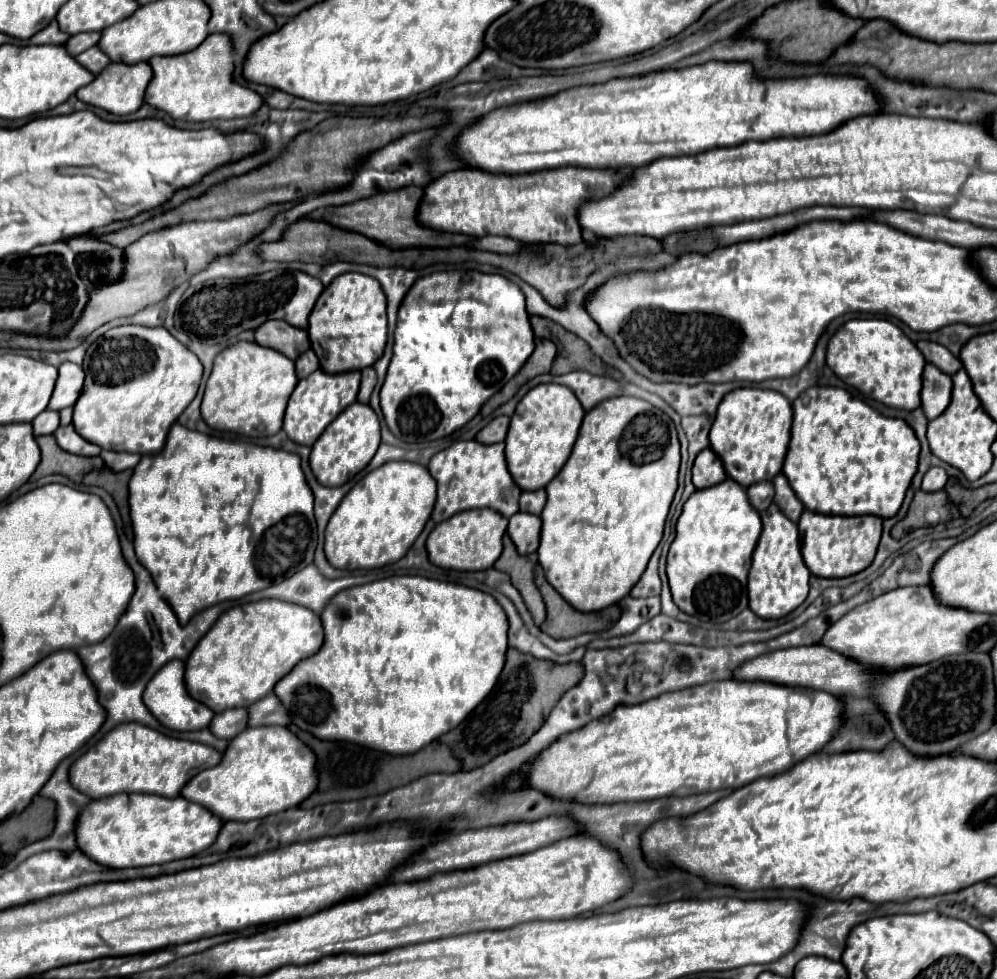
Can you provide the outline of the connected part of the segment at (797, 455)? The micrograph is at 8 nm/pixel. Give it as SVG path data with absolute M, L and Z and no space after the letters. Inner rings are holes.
M813 386L799 394L793 402L793 428L783 474L803 506L811 512L843 516L875 514L881 518L895 516L901 508L911 478L917 472L917 456L919 440L903 420L881 416L877 410L853 398L843 388Z

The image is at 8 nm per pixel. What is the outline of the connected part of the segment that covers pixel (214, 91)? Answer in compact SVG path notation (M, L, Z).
M209 34L197 48L185 52L185 54L175 54L175 56L153 56L149 60L149 66L153 68L153 78L145 90L145 102L153 108L159 108L167 114L171 114L175 120L191 120L191 122L207 122L207 120L229 120L229 118L241 118L241 116L251 116L261 104L261 96L249 88L237 86L231 80L233 72L233 48L231 40L225 34Z

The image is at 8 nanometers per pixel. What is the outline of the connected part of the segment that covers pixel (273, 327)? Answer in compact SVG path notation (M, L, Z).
M271 320L267 324L261 324L255 330L255 342L277 350L291 360L297 360L303 352L307 352L311 348L307 332L303 328L295 328L295 326L287 324L283 320Z

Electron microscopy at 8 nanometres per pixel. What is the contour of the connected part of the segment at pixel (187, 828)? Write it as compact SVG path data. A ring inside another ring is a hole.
M117 794L105 796L99 800L91 800L75 820L75 842L77 848L91 858L93 862L107 866L107 868L139 868L139 866L153 866L165 864L181 858L189 858L207 846L213 844L217 832L221 830L223 820L215 814L207 812L207 808L197 806L181 796L177 798L163 798L163 796L143 796L143 794Z

